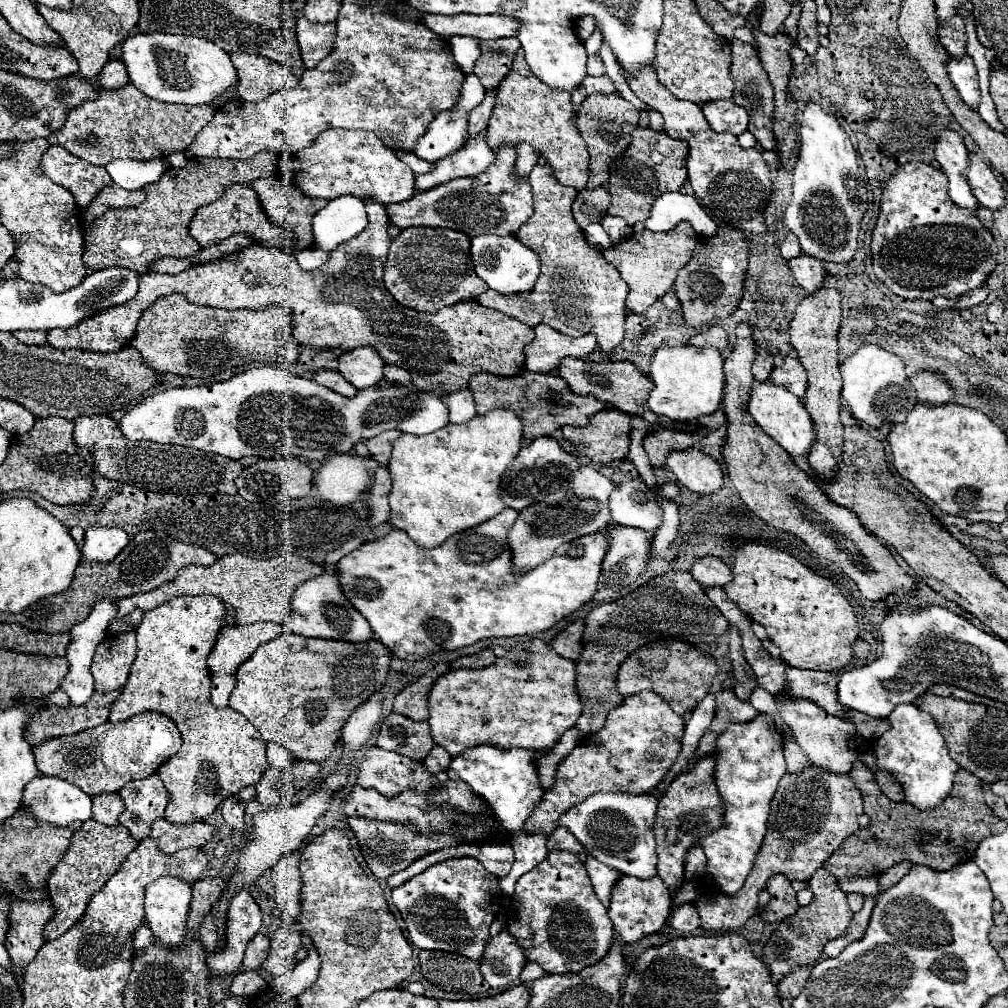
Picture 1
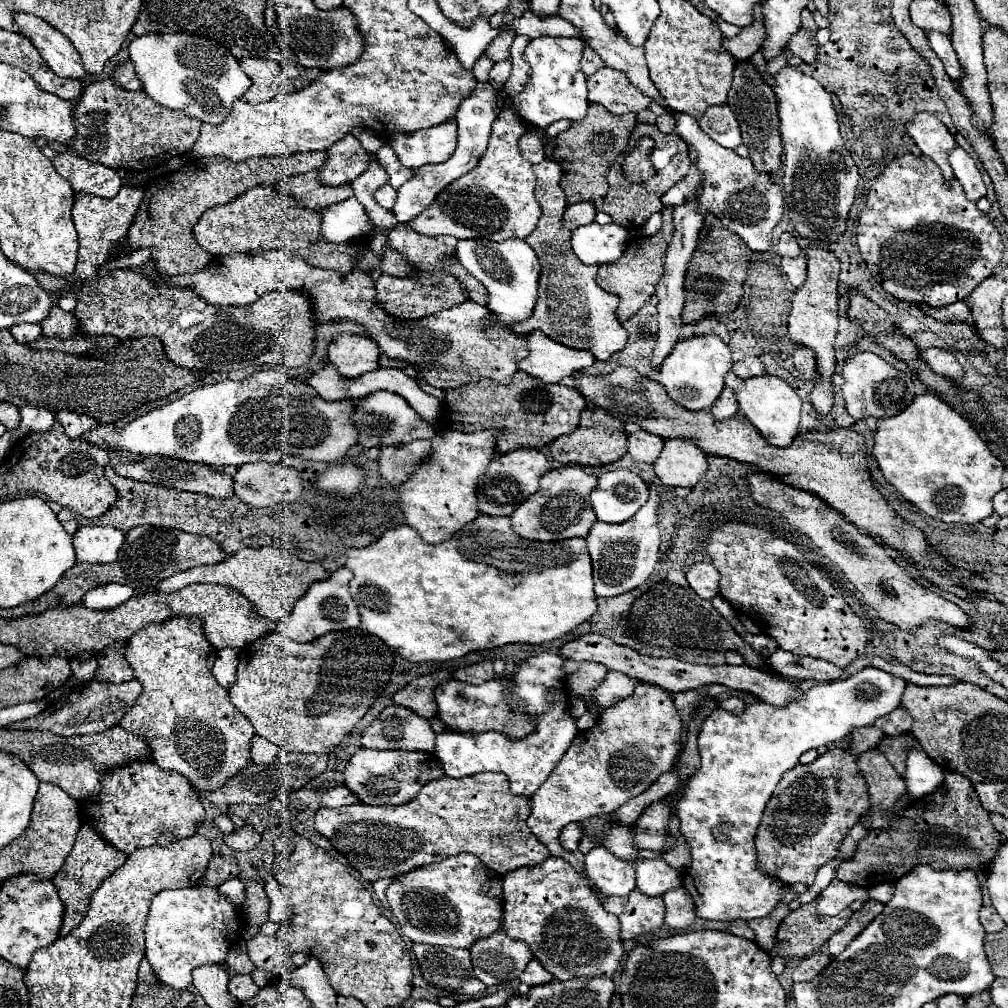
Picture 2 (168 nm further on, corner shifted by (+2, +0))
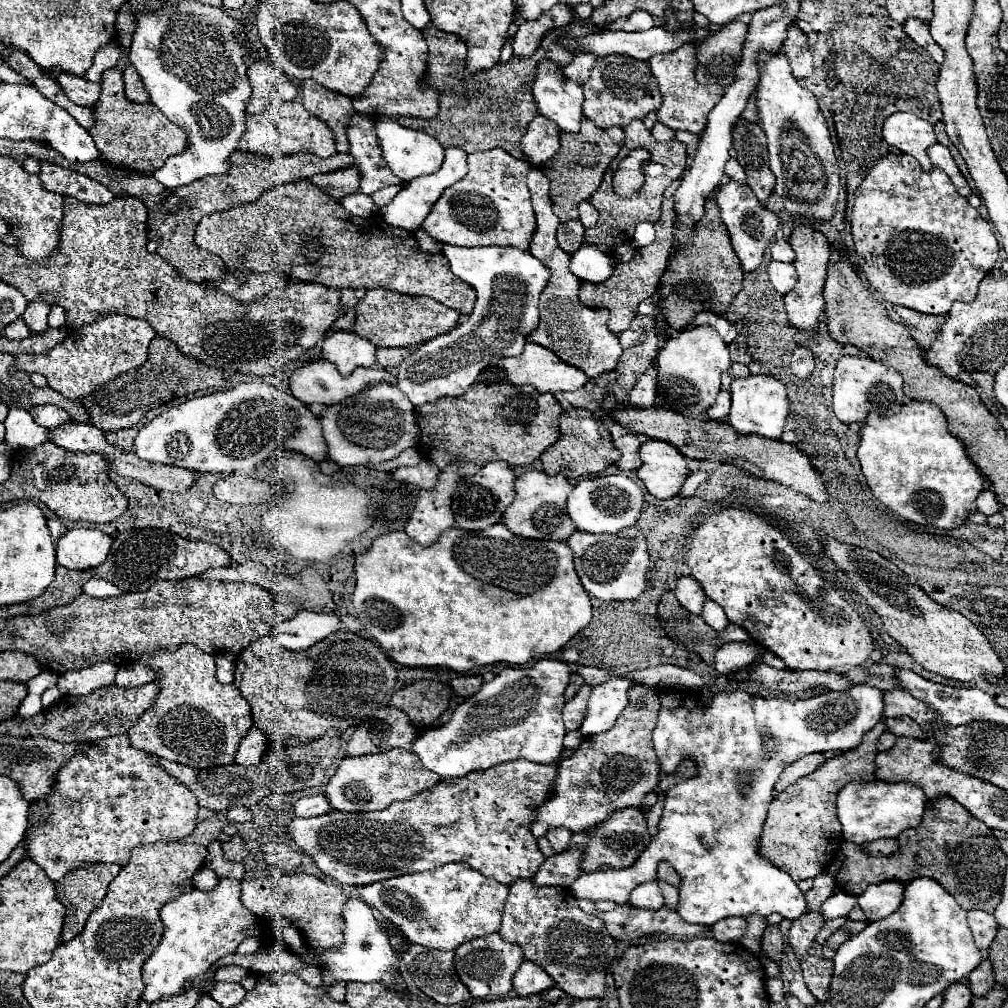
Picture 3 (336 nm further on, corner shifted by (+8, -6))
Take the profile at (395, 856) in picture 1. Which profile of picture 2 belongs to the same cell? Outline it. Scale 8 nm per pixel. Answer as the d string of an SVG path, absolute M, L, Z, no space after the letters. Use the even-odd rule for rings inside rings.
M478 773L472 777L450 779L442 777L430 781L420 789L416 799L404 805L348 805L340 809L320 807L314 819L314 831L326 837L332 847L342 853L348 863L360 873L364 881L378 881L384 877L396 877L408 873L422 865L440 863L458 853L472 853L476 855L488 869L504 875L508 871L526 867L526 865L540 865L550 857L546 845L536 841L532 831L526 825L530 817L532 801L528 797L518 797L508 787L508 777L504 773Z

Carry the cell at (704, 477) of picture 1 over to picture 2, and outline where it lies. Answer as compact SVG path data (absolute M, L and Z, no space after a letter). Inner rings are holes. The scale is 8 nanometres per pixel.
M684 437L666 439L654 471L662 485L668 487L694 487L706 473L708 463L702 449Z

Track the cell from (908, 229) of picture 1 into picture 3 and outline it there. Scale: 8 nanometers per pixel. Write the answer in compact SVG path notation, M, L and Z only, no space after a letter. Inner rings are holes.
M890 153L870 169L856 189L850 225L858 267L864 271L868 285L880 299L920 313L946 315L954 301L972 301L978 283L998 261L1000 247L990 223L970 207L966 197L958 195L944 171L934 167L930 173L924 173L922 167L918 167L918 161L906 153Z

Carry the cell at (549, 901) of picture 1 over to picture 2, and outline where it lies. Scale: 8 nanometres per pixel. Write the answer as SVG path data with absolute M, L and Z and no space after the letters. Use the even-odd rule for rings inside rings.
M550 857L536 867L520 867L504 877L504 933L512 939L524 941L532 955L558 979L568 981L574 977L606 977L612 979L616 973L624 945L620 939L620 923L612 913L608 913L602 903L590 891L586 879L564 859Z

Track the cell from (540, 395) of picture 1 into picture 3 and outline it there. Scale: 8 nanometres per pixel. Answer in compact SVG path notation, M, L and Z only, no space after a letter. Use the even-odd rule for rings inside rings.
M474 383L474 387L458 399L438 399L438 403L414 409L420 427L418 451L422 457L428 455L440 469L444 469L444 465L452 459L462 457L462 477L478 473L480 467L490 461L506 461L512 467L532 465L550 445L558 441L558 419L562 409L564 407L552 393L542 395L530 385Z

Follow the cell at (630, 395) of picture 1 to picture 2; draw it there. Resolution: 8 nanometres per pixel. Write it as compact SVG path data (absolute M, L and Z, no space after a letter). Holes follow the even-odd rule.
M618 367L610 375L576 375L578 379L578 391L590 399L594 405L608 409L610 415L620 419L622 423L636 423L644 431L654 433L662 439L670 437L686 437L686 439L696 439L698 447L706 455L720 455L728 459L736 459L742 463L750 463L764 473L770 473L774 477L780 477L790 487L810 491L818 495L822 501L832 505L832 509L840 511L842 515L848 517L856 527L880 537L886 545L894 547L898 553L902 553L906 559L912 561L912 567L920 571L920 575L928 577L934 585L938 585L944 591L952 591L958 597L968 597L968 591L960 585L958 581L966 585L976 585L984 587L986 581L964 573L962 569L952 569L952 565L944 565L940 557L924 557L928 553L928 543L922 531L916 527L904 523L902 519L896 519L894 511L888 507L888 503L882 499L882 495L876 491L872 485L868 467L866 467L866 443L864 437L840 429L840 431L826 431L826 433L816 433L816 431L806 431L794 437L792 445L784 449L776 449L752 429L752 425L746 419L724 419L716 421L710 411L688 411L674 401L670 401L666 389L658 381L652 381L648 377L640 377L636 369L630 367Z

